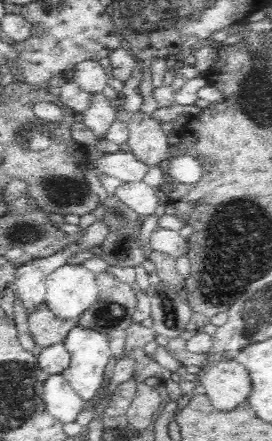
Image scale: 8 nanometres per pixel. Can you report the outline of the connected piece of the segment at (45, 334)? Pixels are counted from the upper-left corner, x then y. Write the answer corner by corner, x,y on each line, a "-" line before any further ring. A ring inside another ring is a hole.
42,303
38,311
28,315
27,325
35,344
48,348
64,344
68,334
76,328
77,320
62,321
57,319
49,312
48,306

